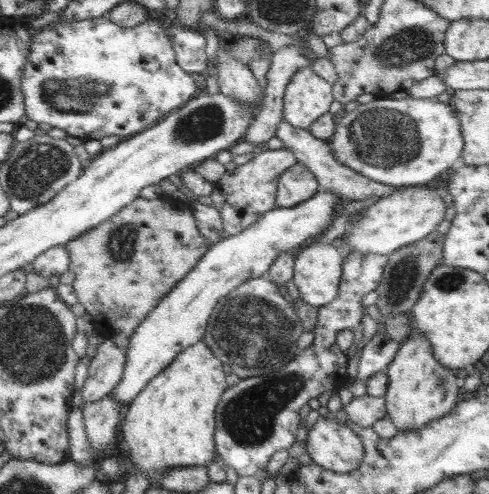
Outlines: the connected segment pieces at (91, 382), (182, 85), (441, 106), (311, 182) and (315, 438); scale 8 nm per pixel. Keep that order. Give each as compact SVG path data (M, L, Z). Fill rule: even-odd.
M104 339L88 366L88 376L80 392L83 401L96 402L112 392L122 378L126 363L125 351L112 340Z
M151 14L135 28L121 28L104 15L41 28L33 36L26 64L22 67L25 115L29 120L49 124L81 140L100 140L110 134L130 136L132 132L142 132L160 116L181 108L196 95L196 84L176 63L164 18Z
M387 96L360 104L356 110L342 116L335 126L330 143L333 155L344 166L375 180L376 183L404 188L426 185L438 174L457 165L465 142L459 121L448 104L430 98L407 96L404 99L394 99Z
M297 162L278 178L276 206L290 208L308 200L318 190L320 190L320 186L313 172Z
M320 415L310 428L304 447L314 464L338 474L359 468L364 455L362 440L354 431L326 415Z

